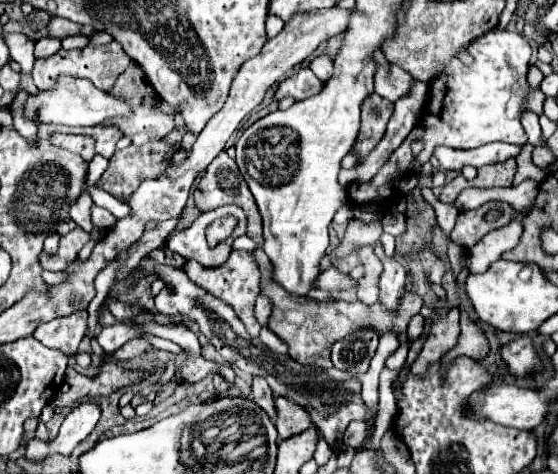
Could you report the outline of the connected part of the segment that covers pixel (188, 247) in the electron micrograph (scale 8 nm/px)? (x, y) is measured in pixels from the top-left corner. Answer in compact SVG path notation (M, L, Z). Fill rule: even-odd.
M221 206L209 212L203 212L187 230L183 232L173 232L169 240L169 250L181 254L185 260L197 260L205 268L217 268L227 260L233 248L233 240L243 236L247 232L247 216L241 208L237 206ZM221 216L235 216L239 218L239 224L233 232L233 236L227 242L221 242L219 246L210 248L205 240L205 228Z

